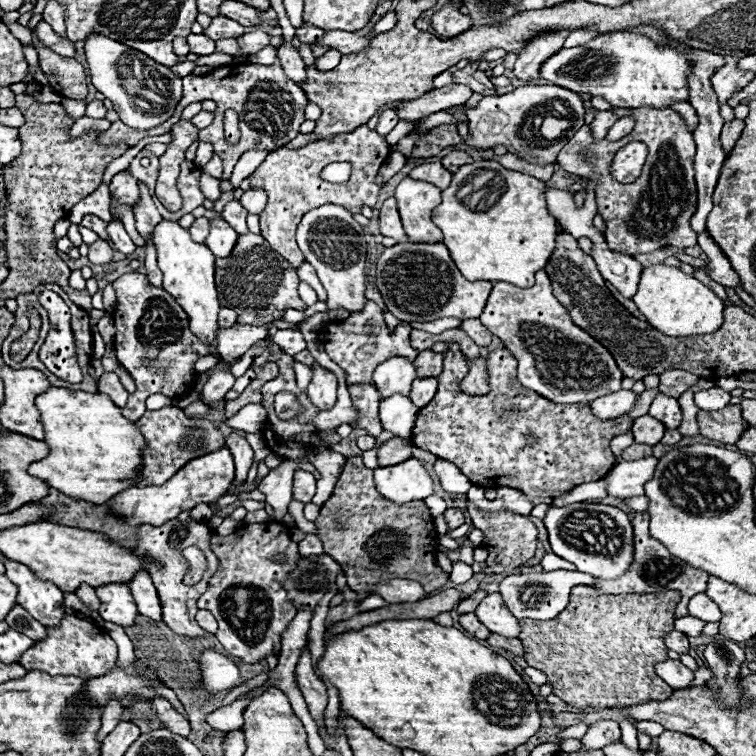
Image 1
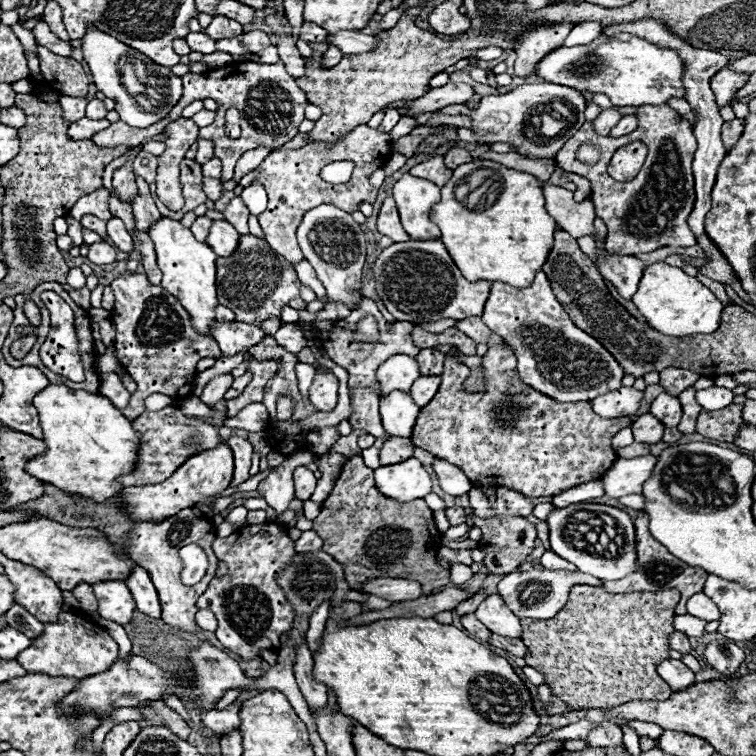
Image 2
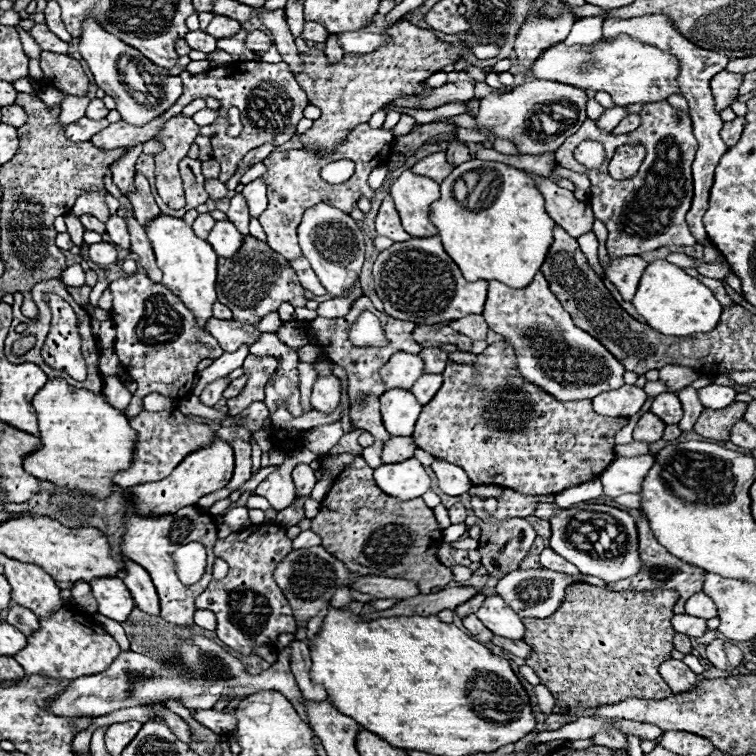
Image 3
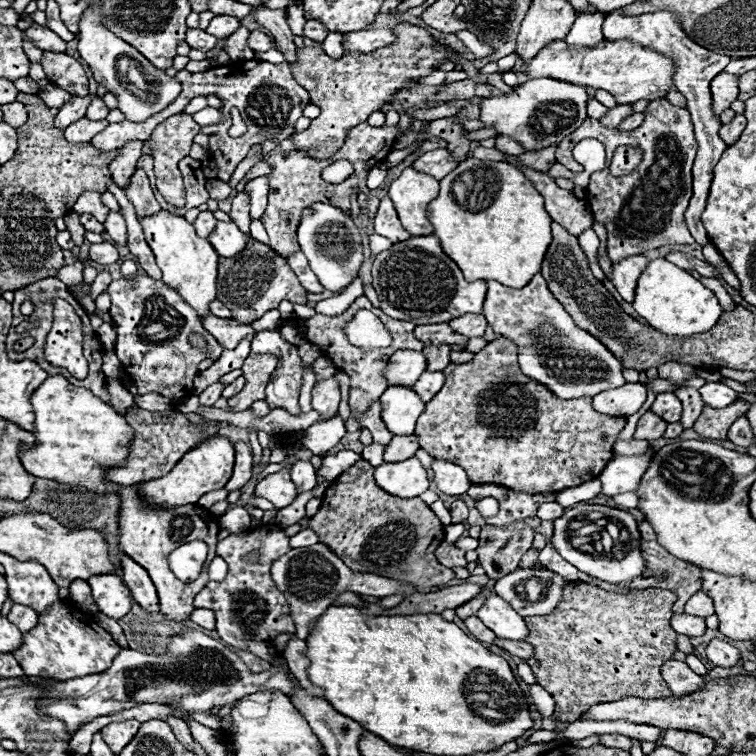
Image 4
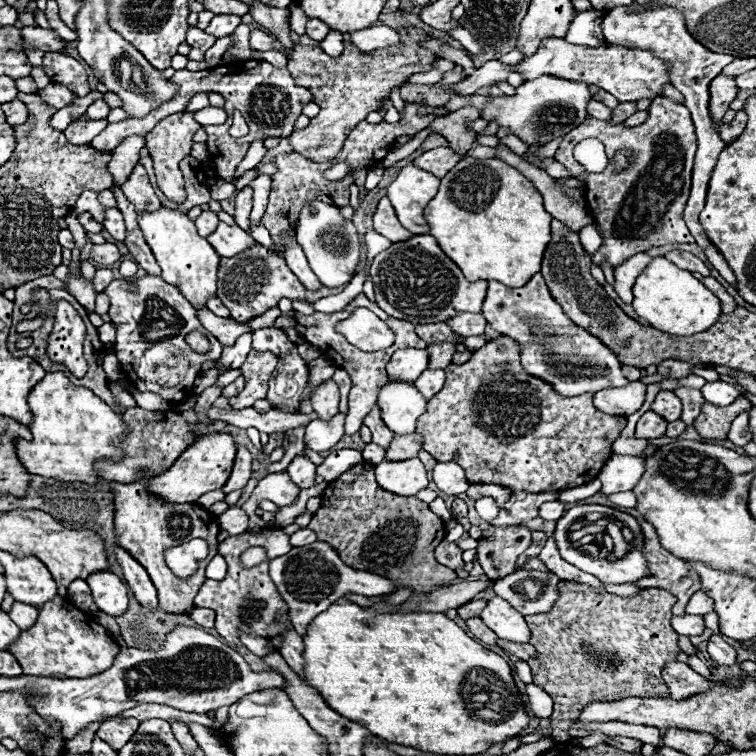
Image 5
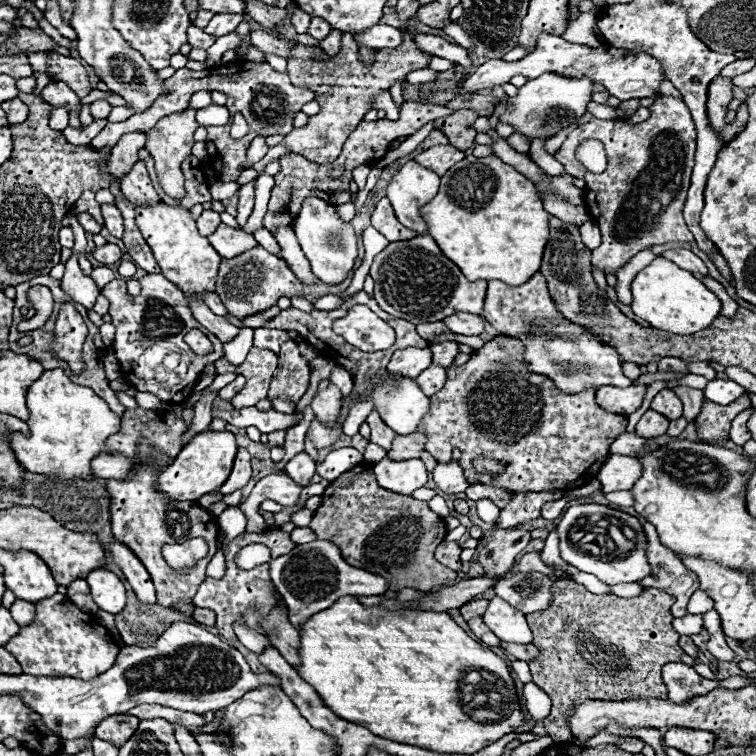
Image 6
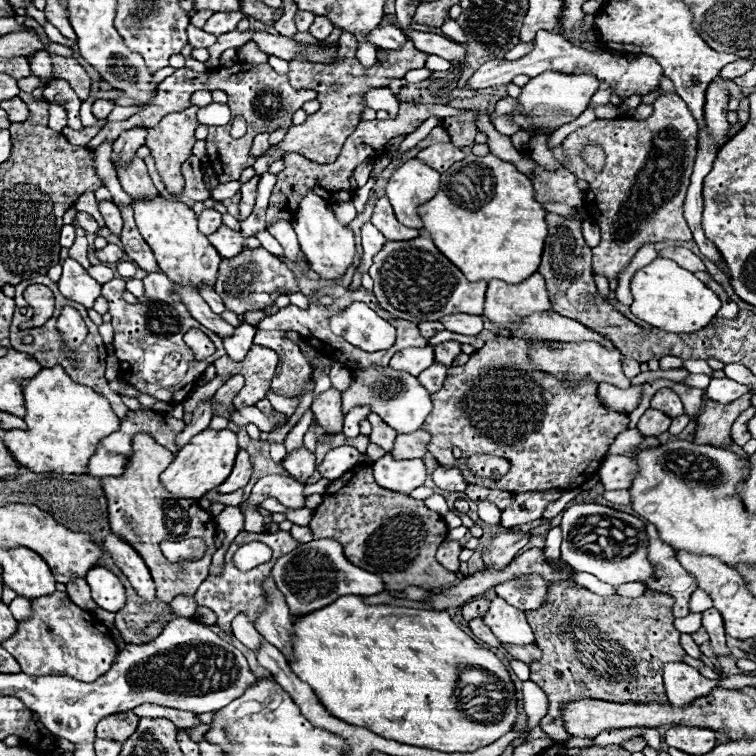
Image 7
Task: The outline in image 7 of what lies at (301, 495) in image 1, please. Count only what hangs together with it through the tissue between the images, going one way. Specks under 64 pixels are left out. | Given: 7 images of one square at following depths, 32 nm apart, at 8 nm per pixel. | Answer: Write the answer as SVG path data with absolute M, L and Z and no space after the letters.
M300 448L296 452L292 452L286 460L284 460L284 470L298 480L300 484L306 484L306 480L314 474L316 470L316 460L314 454L310 454L306 448Z

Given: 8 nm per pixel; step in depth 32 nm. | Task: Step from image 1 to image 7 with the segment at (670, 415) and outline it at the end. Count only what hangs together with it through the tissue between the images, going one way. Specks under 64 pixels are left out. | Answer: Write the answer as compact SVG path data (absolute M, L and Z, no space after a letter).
M662 388L656 392L656 396L652 398L652 404L650 404L654 410L660 410L660 412L666 412L666 416L674 418L674 416L680 416L684 410L682 410L682 402L680 398L670 390L670 388Z

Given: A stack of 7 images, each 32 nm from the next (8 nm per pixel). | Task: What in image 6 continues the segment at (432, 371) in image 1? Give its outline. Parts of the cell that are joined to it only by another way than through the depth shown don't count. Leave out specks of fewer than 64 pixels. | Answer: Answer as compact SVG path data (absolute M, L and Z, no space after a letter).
M440 342L440 344L430 344L432 350L432 364L448 368L458 354L458 342Z

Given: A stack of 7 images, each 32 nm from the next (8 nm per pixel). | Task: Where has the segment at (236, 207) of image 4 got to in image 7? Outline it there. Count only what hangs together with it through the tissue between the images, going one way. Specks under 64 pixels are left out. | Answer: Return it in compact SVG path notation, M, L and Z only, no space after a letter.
M254 176L250 182L242 184L242 188L240 188L240 216L238 216L240 222L244 222L250 216L252 208L254 208L256 184L258 184L258 176Z

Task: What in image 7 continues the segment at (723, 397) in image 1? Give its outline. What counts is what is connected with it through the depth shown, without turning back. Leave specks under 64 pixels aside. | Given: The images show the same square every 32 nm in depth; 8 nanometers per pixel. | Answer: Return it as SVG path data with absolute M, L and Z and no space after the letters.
M712 378L706 388L706 396L710 400L722 402L722 404L730 404L748 392L750 392L748 386L742 386L730 378Z

